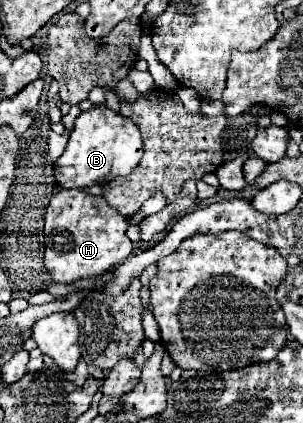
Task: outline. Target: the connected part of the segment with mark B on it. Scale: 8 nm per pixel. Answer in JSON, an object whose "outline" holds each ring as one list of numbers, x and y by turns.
{"outline":[[94,106,76,118,64,154,54,164,54,184,58,188,90,188,118,176,128,176,142,158,142,136,138,126,106,106]]}

